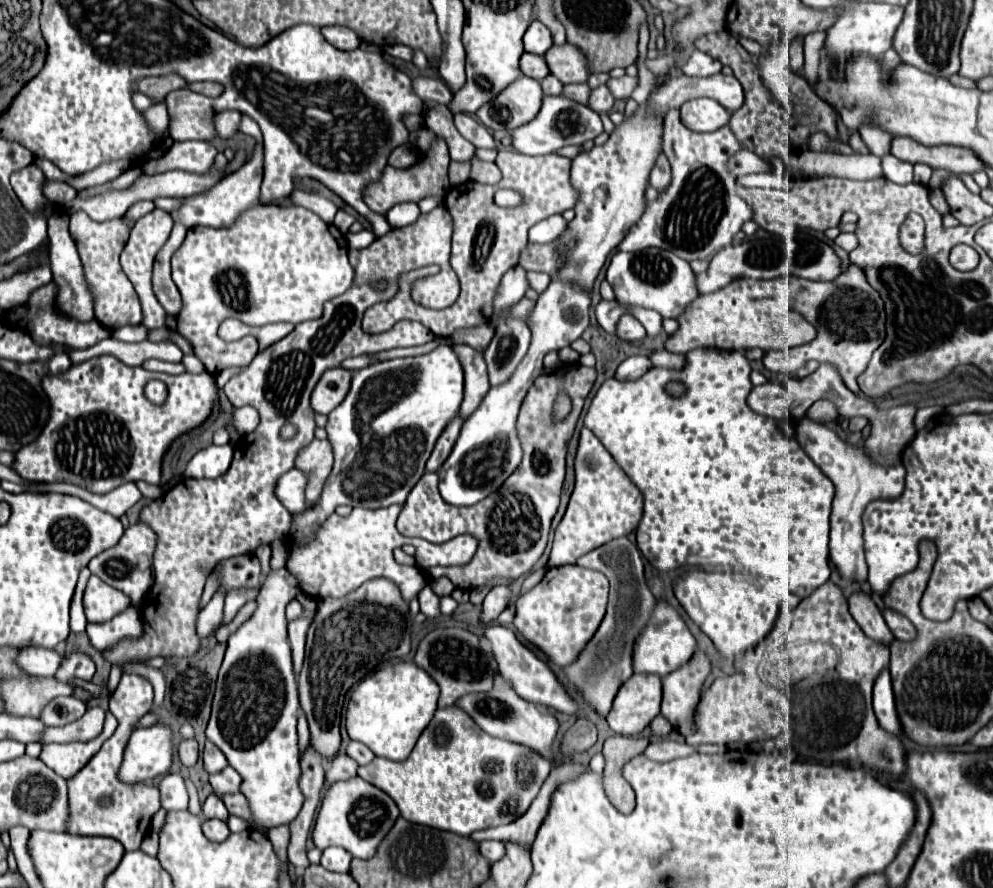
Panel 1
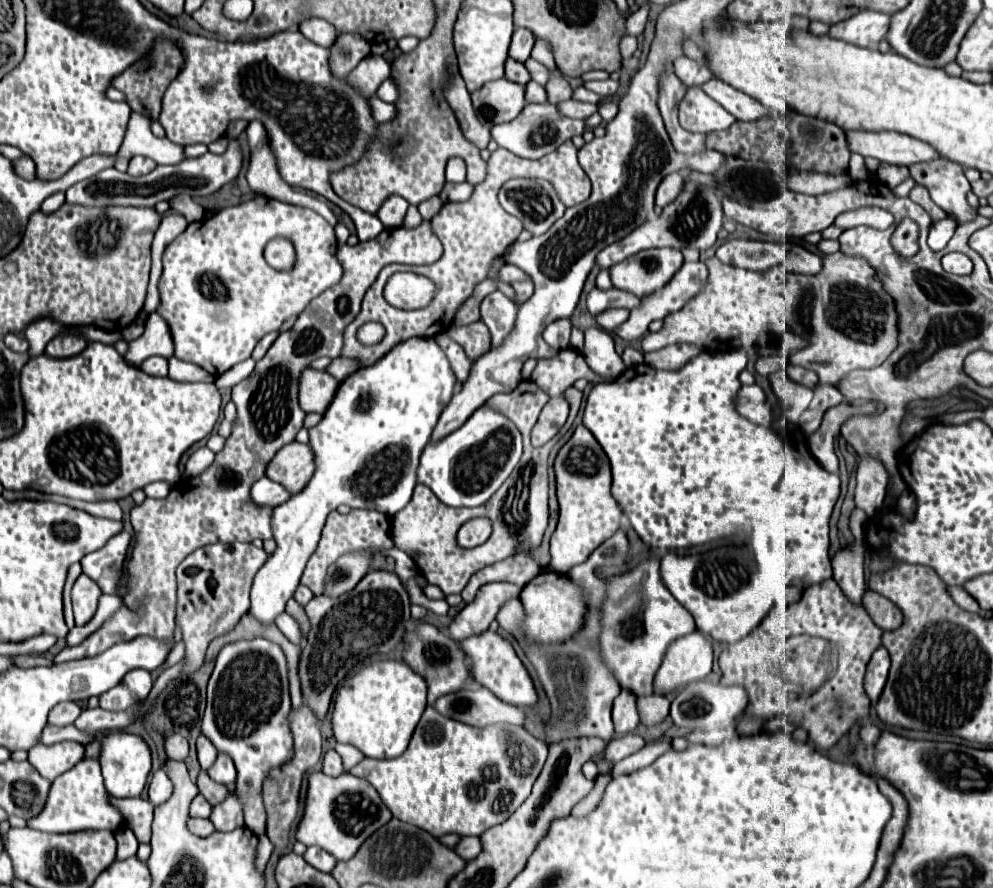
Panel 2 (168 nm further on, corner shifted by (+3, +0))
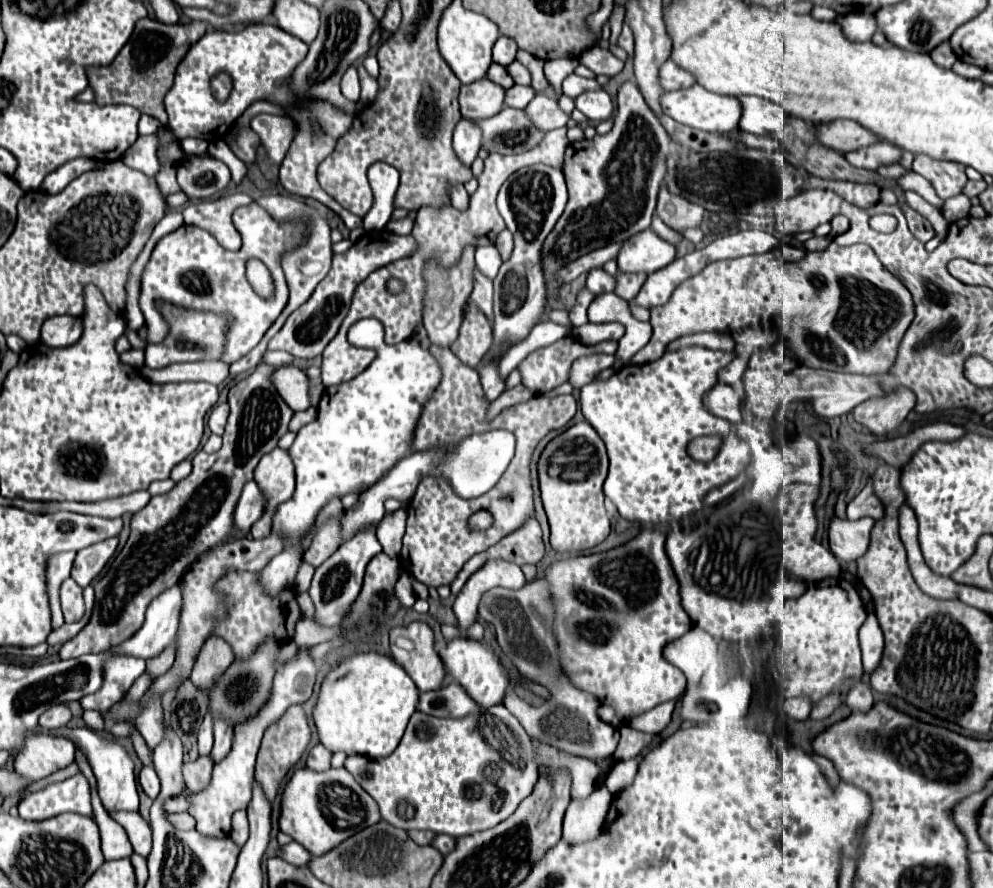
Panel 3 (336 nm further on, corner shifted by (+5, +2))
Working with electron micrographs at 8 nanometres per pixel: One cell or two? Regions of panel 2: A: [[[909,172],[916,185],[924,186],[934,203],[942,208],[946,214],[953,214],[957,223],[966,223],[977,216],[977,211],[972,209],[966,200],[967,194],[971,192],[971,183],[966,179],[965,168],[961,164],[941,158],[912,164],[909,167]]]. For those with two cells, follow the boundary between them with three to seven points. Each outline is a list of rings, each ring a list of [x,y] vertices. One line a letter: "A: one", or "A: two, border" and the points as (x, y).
A: one

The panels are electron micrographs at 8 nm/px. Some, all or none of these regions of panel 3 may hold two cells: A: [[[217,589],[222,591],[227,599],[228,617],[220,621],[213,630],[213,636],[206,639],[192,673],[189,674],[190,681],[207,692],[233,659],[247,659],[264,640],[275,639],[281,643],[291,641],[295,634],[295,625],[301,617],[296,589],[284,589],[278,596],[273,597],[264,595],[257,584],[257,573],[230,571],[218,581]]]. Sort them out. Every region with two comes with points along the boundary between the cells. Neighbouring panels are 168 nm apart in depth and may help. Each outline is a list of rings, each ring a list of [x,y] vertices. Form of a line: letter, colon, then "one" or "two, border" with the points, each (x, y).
A: two, border (213, 635), (219, 635), (229, 645), (233, 650), (235, 658)

